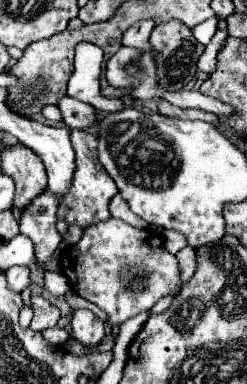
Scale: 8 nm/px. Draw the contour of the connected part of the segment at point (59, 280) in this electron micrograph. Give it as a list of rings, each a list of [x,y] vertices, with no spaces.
[[[48,271],[44,273],[44,283],[46,283],[46,289],[52,293],[52,295],[66,295],[68,291],[72,291],[72,285],[68,281],[68,277],[62,273],[62,271]]]

